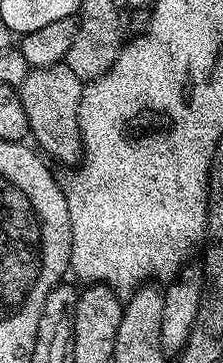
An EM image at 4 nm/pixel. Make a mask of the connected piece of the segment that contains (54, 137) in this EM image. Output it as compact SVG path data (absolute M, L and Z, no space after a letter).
M63 62L47 68L31 68L28 78L24 78L21 88L17 89L20 102L24 106L24 114L28 118L29 135L32 140L34 136L33 143L37 151L49 157L55 165L58 163L74 166L81 161L82 135L78 111L83 87L84 81L76 78L76 74L72 74L70 67Z

